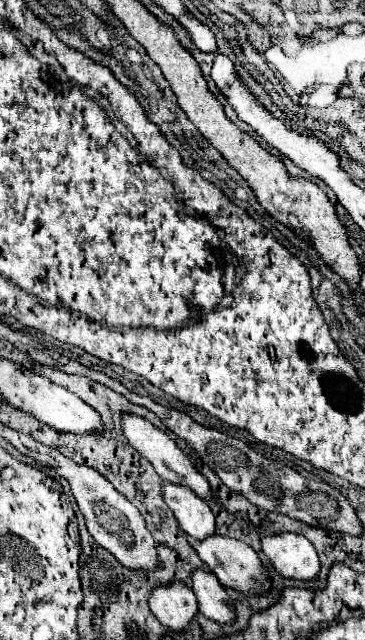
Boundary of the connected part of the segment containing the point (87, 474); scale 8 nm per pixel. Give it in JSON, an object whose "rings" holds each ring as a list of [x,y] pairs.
{"rings":[[[47,448],[47,452],[39,452],[37,456],[39,456],[37,458],[39,464],[49,466],[49,468],[59,468],[59,476],[69,480],[71,490],[75,494],[75,500],[77,500],[83,516],[85,516],[85,524],[87,524],[91,536],[95,538],[95,542],[99,546],[109,550],[129,570],[139,570],[139,572],[157,570],[159,560],[157,560],[155,542],[153,542],[151,532],[145,526],[143,516],[123,494],[119,494],[113,488],[113,484],[107,478],[103,478],[97,470],[93,470],[89,466],[75,464],[73,460],[65,458],[55,448]]]}

